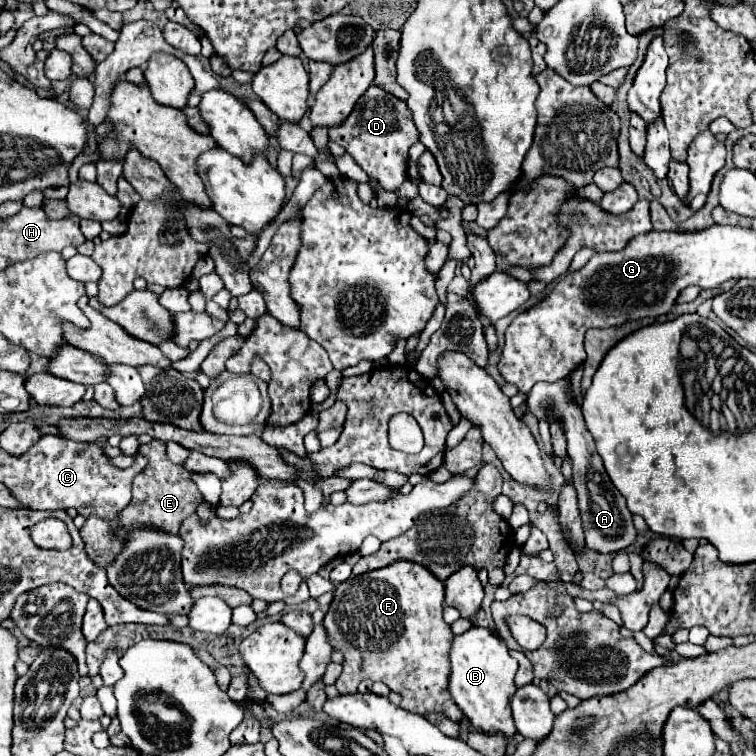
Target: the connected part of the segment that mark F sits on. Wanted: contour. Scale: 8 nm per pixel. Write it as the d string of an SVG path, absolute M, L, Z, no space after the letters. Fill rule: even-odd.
M394 561L392 565L386 565L382 569L374 569L342 581L334 591L334 599L324 617L330 645L334 645L334 649L340 649L344 655L342 675L334 683L336 689L340 693L354 693L362 679L382 681L392 691L402 695L402 707L412 713L426 715L434 711L446 715L452 721L462 721L464 713L448 693L448 651L454 633L442 619L442 607L444 583L428 569L424 569L424 565L414 565L414 561Z

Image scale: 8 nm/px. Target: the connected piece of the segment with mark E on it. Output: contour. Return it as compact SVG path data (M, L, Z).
M152 439L146 445L140 445L138 455L148 459L148 465L142 473L136 475L134 487L132 487L132 501L128 507L120 513L120 521L126 527L134 525L156 525L160 529L166 529L170 533L178 533L180 523L190 517L198 509L198 505L204 503L202 493L198 493L198 487L190 481L190 473L182 465L174 465L164 451L164 443L158 439Z

